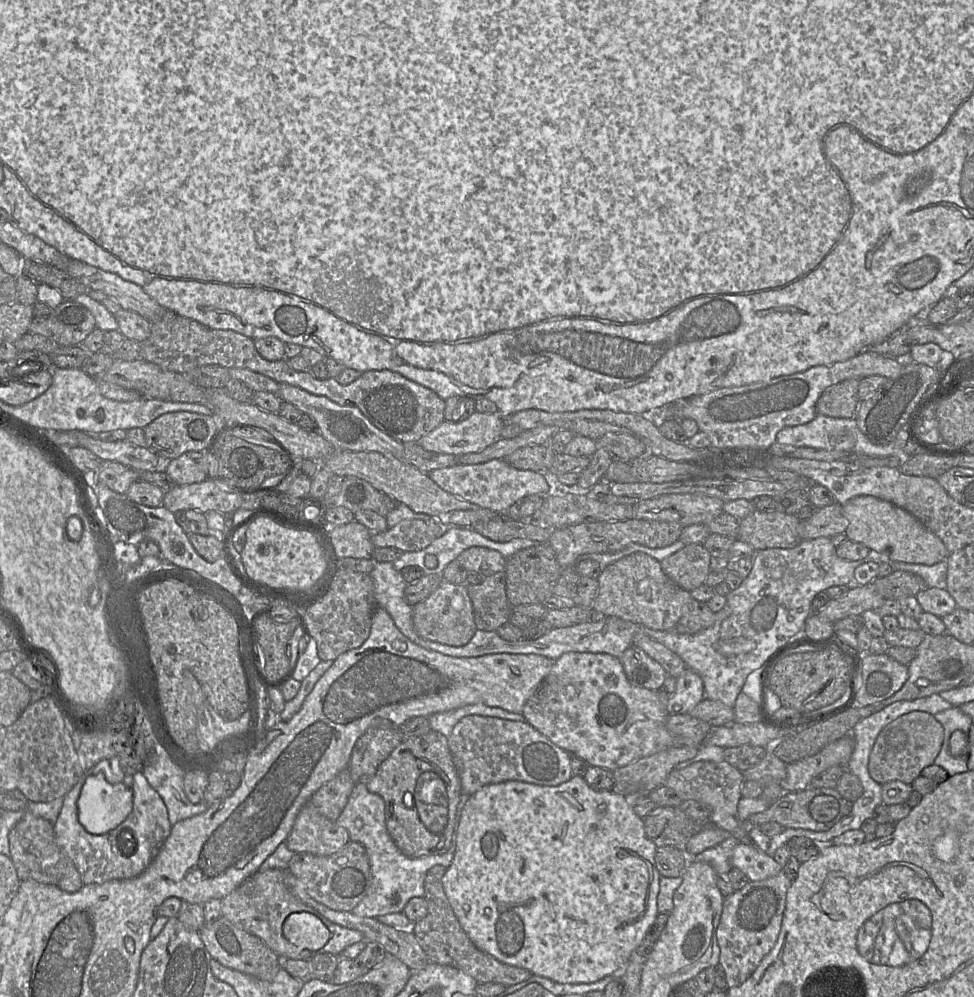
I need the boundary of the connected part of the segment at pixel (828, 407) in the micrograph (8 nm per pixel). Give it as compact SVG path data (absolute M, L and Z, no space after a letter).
M847 379L827 388L816 403L816 414L834 418L854 418L860 403L860 380Z

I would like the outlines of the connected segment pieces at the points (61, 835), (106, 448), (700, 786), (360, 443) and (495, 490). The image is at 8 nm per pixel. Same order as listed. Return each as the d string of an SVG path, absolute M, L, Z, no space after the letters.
M101 760L84 772L75 786L63 797L63 806L54 824L56 844L74 862L84 885L101 884L111 880L125 880L139 876L151 864L171 832L168 810L160 795L149 785L142 771L123 775L124 783L133 791L133 806L128 817L106 834L94 835L85 830L78 820L77 801L86 779L90 775L103 773L110 784L119 783L111 779L111 760Z
M72 432L76 435L77 446L91 451L102 461L118 462L137 472L166 472L171 462L148 448L135 446L126 440L106 442L89 433Z
M699 761L682 769L673 769L663 786L671 788L683 801L696 800L708 805L712 824L729 832L738 843L749 843L750 824L742 821L737 811L743 782L743 773L725 761Z
M279 384L278 397L282 402L288 402L302 413L312 417L319 427L319 433L331 443L336 450L353 452L380 452L404 460L404 445L375 427L355 406L340 405L325 396L311 394L290 384Z
M493 459L470 465L456 464L433 470L428 475L444 491L497 513L504 513L525 496L547 495L549 492L549 486L543 473L516 469L504 459Z

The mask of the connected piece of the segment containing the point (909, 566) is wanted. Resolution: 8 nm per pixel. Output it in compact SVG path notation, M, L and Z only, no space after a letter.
M872 554L872 557L875 557L879 561L879 564L880 562L889 563L893 571L907 571L920 576L926 582L928 588L947 589L947 559L933 565L924 565L892 561L887 556L876 556Z

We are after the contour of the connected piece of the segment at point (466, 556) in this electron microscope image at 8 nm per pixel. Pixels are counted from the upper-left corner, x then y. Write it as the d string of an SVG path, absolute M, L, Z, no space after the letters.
M470 547L456 559L468 572L485 576L505 571L507 559L496 550L485 547Z

